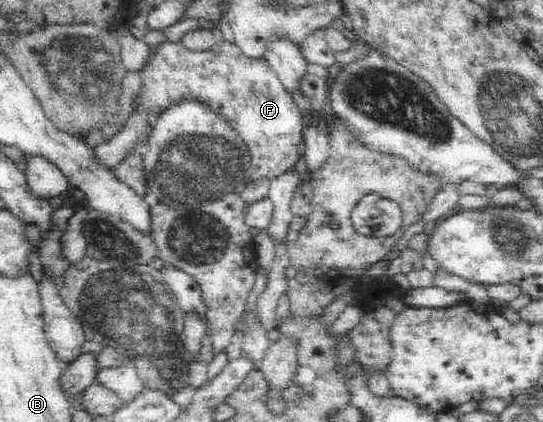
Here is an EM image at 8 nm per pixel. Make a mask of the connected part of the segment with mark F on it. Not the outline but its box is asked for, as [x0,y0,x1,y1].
[137,40,305,185]

